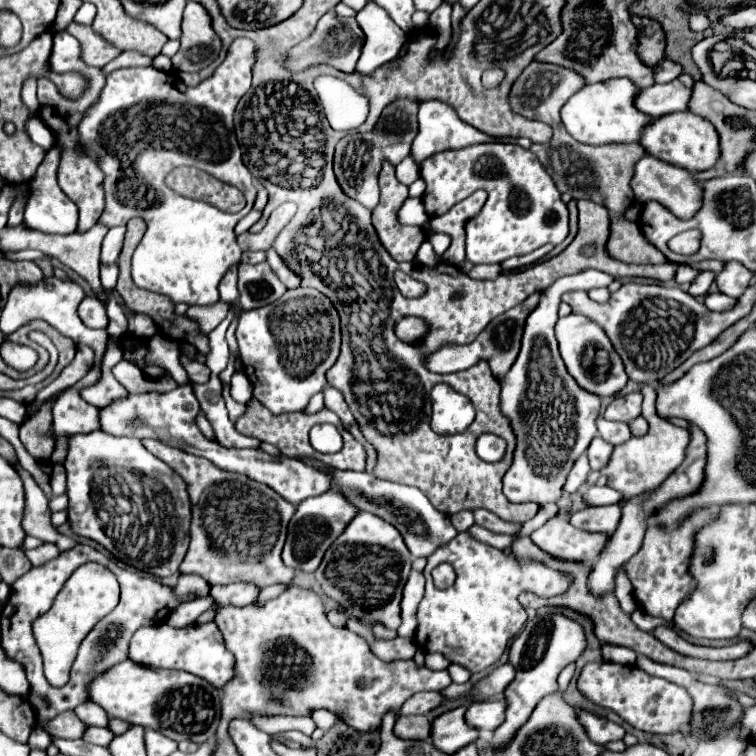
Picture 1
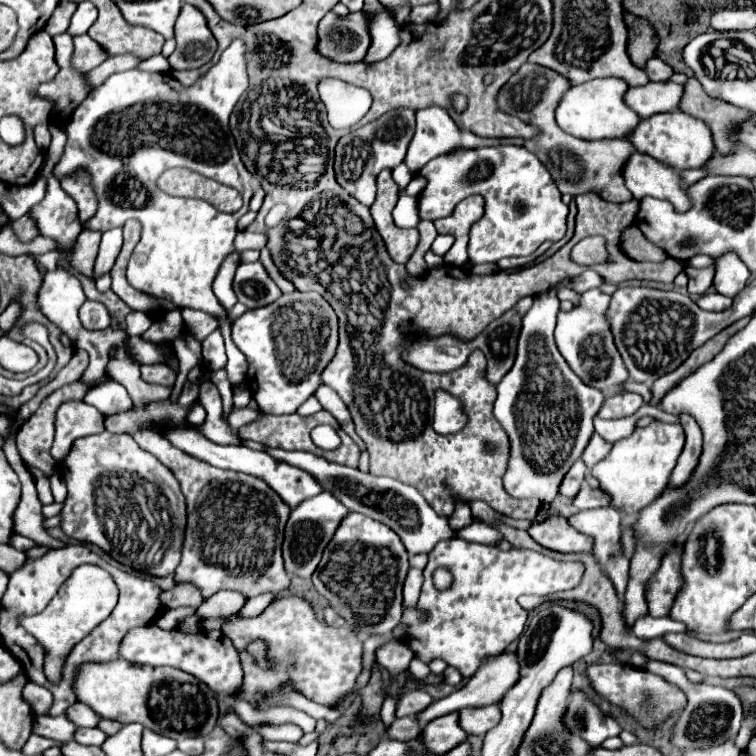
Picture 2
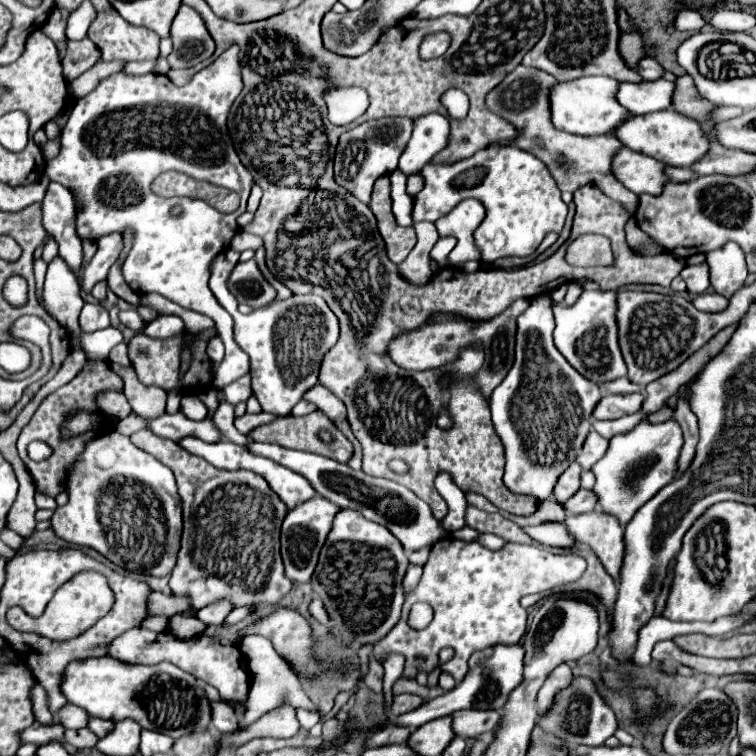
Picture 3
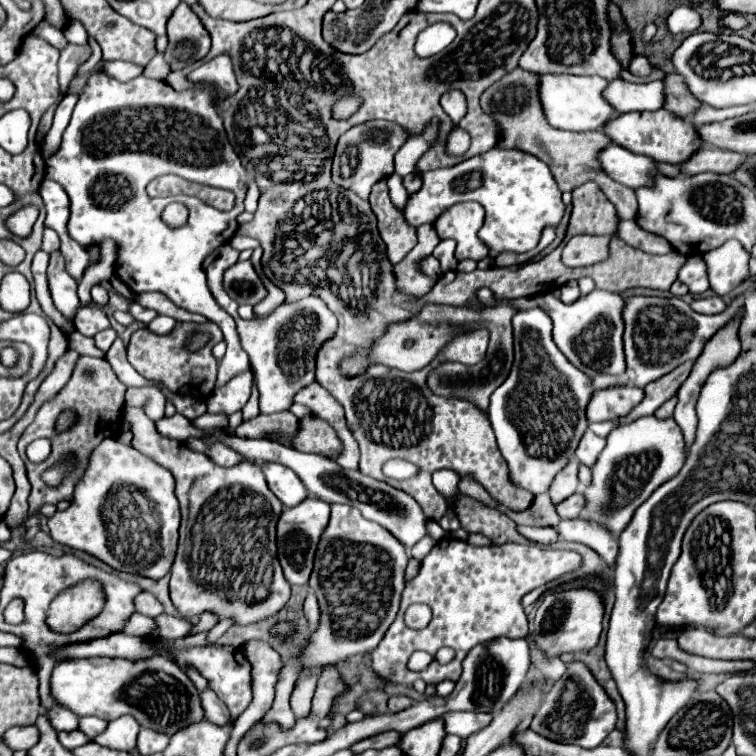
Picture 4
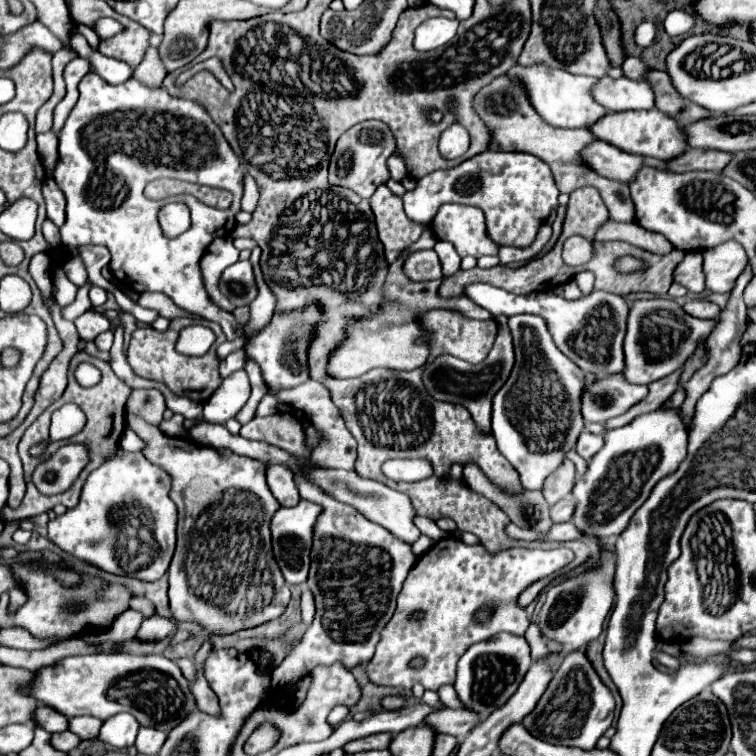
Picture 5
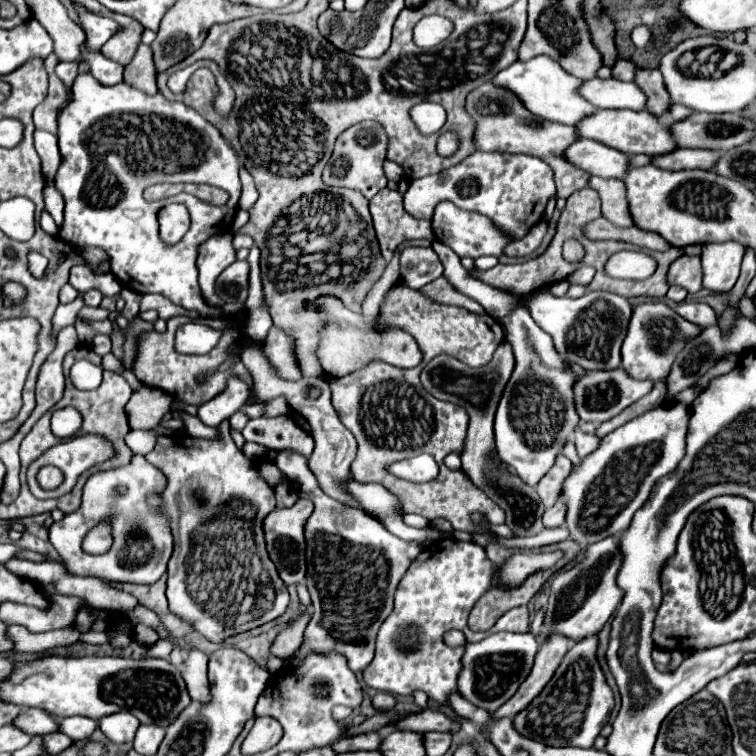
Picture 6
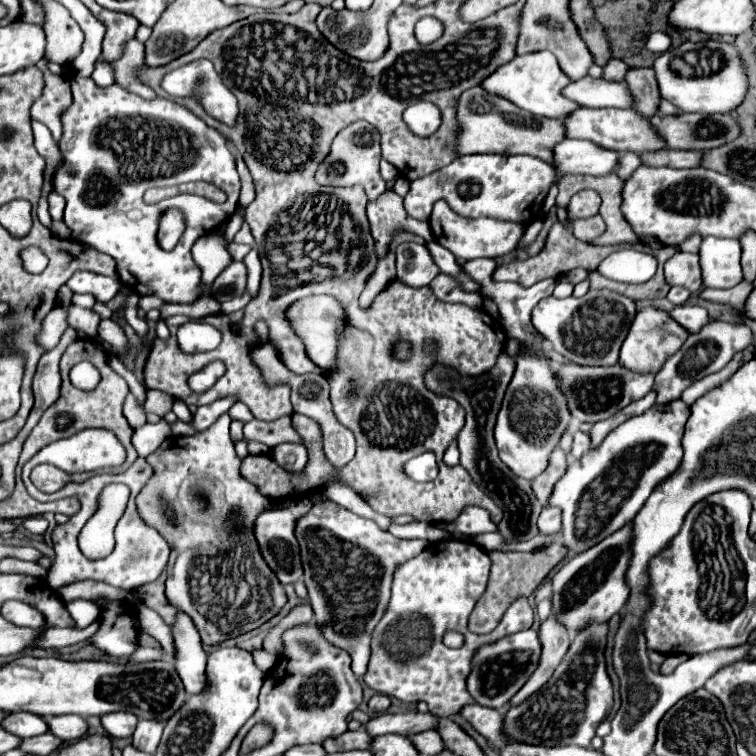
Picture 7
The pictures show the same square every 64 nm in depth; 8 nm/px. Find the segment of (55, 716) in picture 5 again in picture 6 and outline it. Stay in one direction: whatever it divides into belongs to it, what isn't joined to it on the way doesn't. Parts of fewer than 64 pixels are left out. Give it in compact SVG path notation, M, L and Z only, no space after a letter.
M26 708L16 716L14 726L30 736L44 736L48 732L56 732L56 718L40 708Z

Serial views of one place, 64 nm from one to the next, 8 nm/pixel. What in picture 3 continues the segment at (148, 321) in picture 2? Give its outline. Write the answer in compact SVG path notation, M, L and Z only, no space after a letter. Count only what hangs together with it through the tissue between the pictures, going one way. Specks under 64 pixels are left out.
M133 308L127 311L119 312L118 317L124 326L137 330L137 332L144 327L143 320L140 318L138 312L136 312Z

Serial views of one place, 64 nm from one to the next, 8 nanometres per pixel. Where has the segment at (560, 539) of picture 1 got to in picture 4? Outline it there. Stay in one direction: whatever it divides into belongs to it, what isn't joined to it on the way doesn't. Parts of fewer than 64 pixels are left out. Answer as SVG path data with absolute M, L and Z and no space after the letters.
M518 526L518 532L536 544L552 544L558 540L554 528L534 528L534 526Z

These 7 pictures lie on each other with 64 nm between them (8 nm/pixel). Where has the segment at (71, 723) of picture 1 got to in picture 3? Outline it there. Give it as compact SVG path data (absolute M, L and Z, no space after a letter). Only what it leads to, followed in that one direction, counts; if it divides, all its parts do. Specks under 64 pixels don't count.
M34 722L30 728L18 734L22 744L36 744L36 746L46 744L50 740L62 740L62 736L64 736L64 728L60 728L60 724L56 722L52 726L42 726L40 722Z

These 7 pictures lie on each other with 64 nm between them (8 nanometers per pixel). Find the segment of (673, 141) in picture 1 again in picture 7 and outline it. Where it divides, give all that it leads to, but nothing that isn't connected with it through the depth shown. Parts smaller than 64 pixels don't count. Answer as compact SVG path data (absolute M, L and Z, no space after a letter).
M576 108L572 114L564 118L566 138L578 140L592 140L602 148L616 150L616 152L652 152L664 148L664 142L652 132L648 118L640 118L632 108L628 110L614 110L614 108Z

